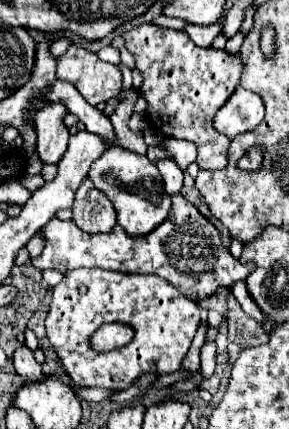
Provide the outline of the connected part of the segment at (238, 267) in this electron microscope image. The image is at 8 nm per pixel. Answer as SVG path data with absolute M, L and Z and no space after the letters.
M182 194L172 196L172 212L168 220L154 228L148 236L128 236L120 224L112 232L88 234L80 230L72 220L62 222L58 218L48 220L42 228L46 246L44 252L32 260L40 270L54 268L62 274L68 274L76 268L106 268L118 272L138 272L138 274L156 274L168 280L174 288L180 288L188 300L204 300L218 292L218 288L230 288L238 280L246 280L256 264L240 262L230 254L222 244L218 228L204 218L194 204L190 204Z

